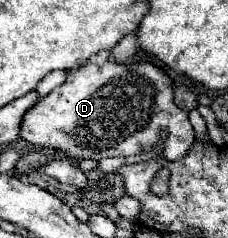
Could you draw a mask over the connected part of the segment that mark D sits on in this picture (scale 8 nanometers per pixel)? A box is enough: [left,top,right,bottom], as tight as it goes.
[19,62,195,162]

